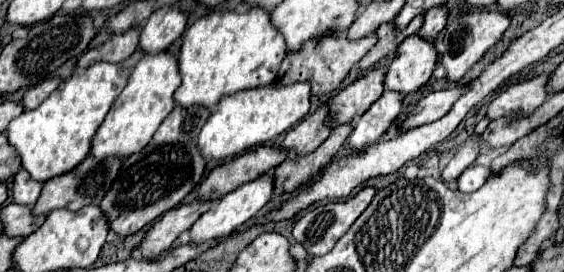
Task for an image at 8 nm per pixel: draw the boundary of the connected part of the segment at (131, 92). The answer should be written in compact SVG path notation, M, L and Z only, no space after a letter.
M169 52L145 54L135 66L135 70L131 72L125 90L119 94L119 98L111 106L105 122L97 130L91 156L95 156L97 160L103 160L109 154L127 156L127 154L135 154L143 150L153 138L159 124L175 108L173 94L179 88L179 84L181 84L181 74L179 74L179 64L175 54L169 54Z

